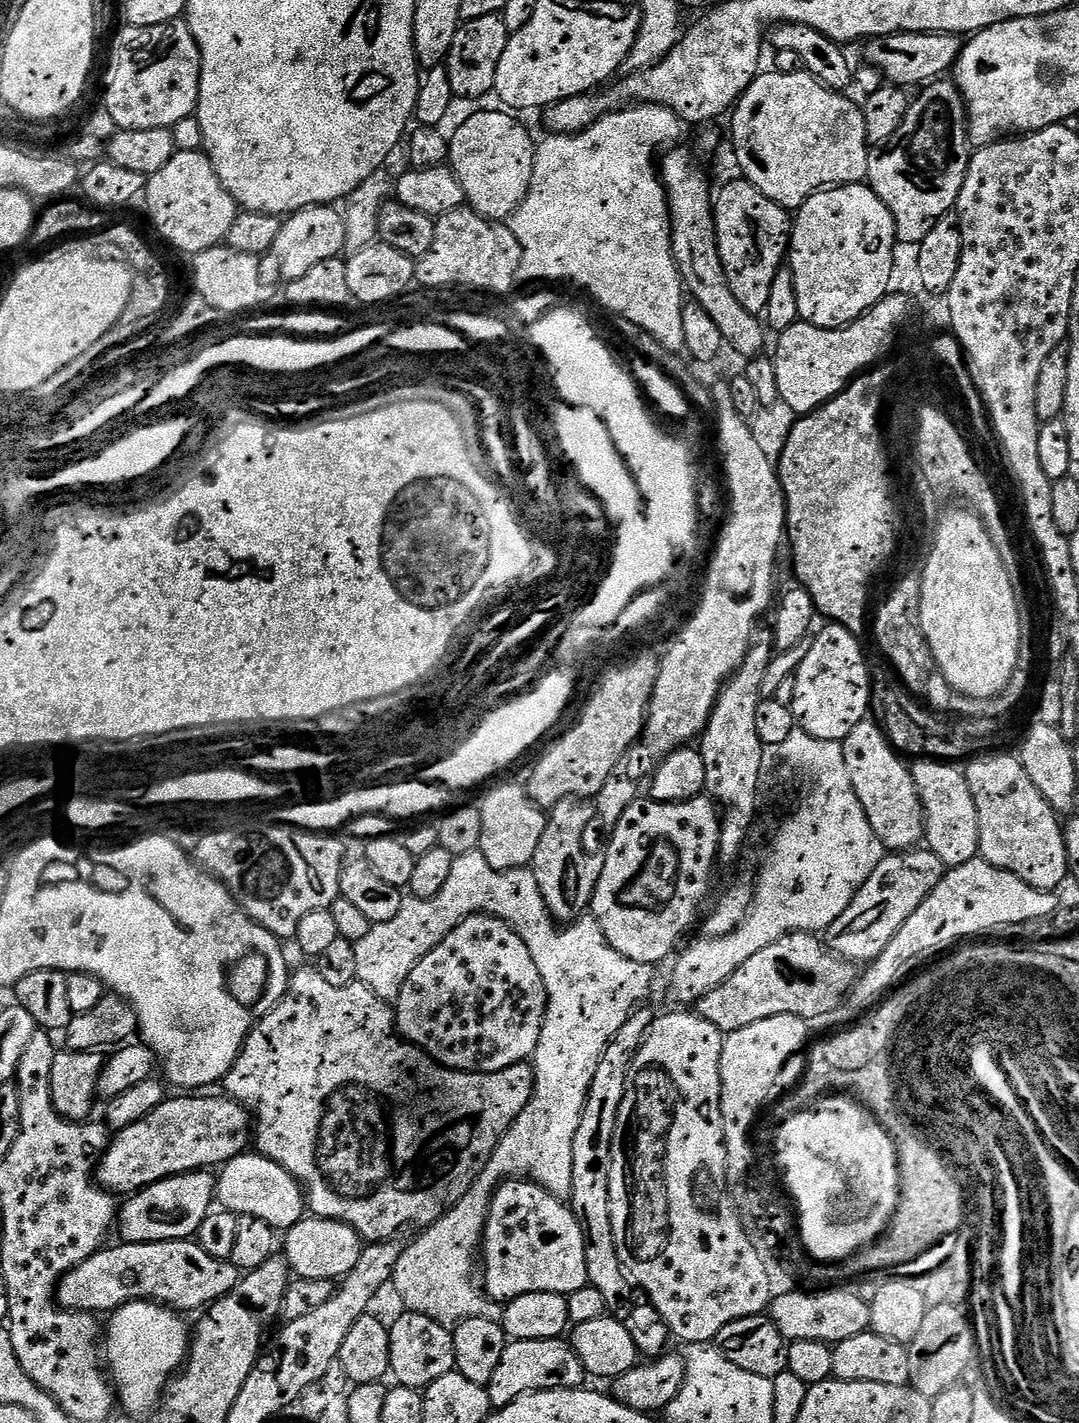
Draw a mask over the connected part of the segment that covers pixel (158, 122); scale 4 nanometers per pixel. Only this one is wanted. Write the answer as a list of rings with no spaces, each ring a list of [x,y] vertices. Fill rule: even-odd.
[[[187,19],[162,22],[162,26],[121,29],[111,37],[112,53],[108,56],[108,73],[104,76],[102,108],[110,114],[113,125],[120,130],[172,129],[182,118],[195,116],[200,101],[200,51]]]

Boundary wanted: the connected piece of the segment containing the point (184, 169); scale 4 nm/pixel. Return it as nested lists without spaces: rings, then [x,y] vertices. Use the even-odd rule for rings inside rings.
[[[177,150],[158,174],[147,177],[142,200],[148,203],[148,216],[157,234],[178,251],[189,254],[223,245],[238,215],[236,199],[222,186],[210,158],[203,151]]]

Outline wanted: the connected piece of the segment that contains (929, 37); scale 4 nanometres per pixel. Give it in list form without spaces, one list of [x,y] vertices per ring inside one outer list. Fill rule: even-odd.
[[[899,32],[897,35],[873,37],[865,45],[867,63],[875,68],[889,85],[905,90],[927,85],[953,71],[963,48],[963,39],[944,33]]]

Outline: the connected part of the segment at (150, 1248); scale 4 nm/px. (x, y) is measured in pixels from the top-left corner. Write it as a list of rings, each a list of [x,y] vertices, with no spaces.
[[[195,1239],[163,1240],[149,1244],[120,1242],[117,1245],[117,1248],[101,1248],[62,1277],[56,1285],[56,1298],[61,1308],[68,1308],[71,1312],[111,1314],[123,1304],[151,1300],[189,1314],[195,1308],[207,1309],[209,1304],[230,1294],[242,1275],[231,1260],[210,1258],[210,1254],[206,1254]]]

